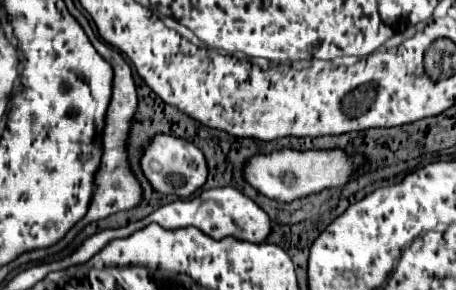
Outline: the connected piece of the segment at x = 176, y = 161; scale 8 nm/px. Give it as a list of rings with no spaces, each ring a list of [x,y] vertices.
[[[154,134],[148,140],[148,144],[142,150],[140,168],[156,192],[174,194],[180,198],[194,194],[206,182],[206,176],[208,176],[208,166],[206,166],[206,160],[200,148],[172,134]]]

